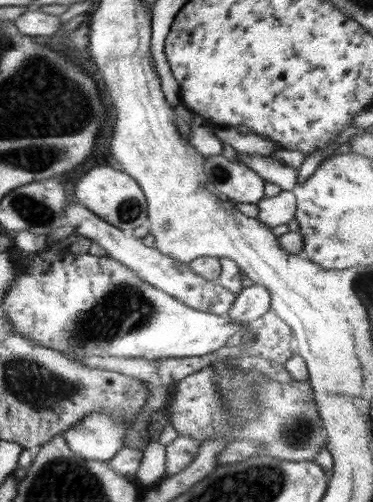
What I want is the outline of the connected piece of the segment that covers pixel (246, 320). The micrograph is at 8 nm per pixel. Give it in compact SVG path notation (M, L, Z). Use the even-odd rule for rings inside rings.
M261 285L243 288L236 295L231 310L226 315L228 319L249 326L271 309L270 293Z

